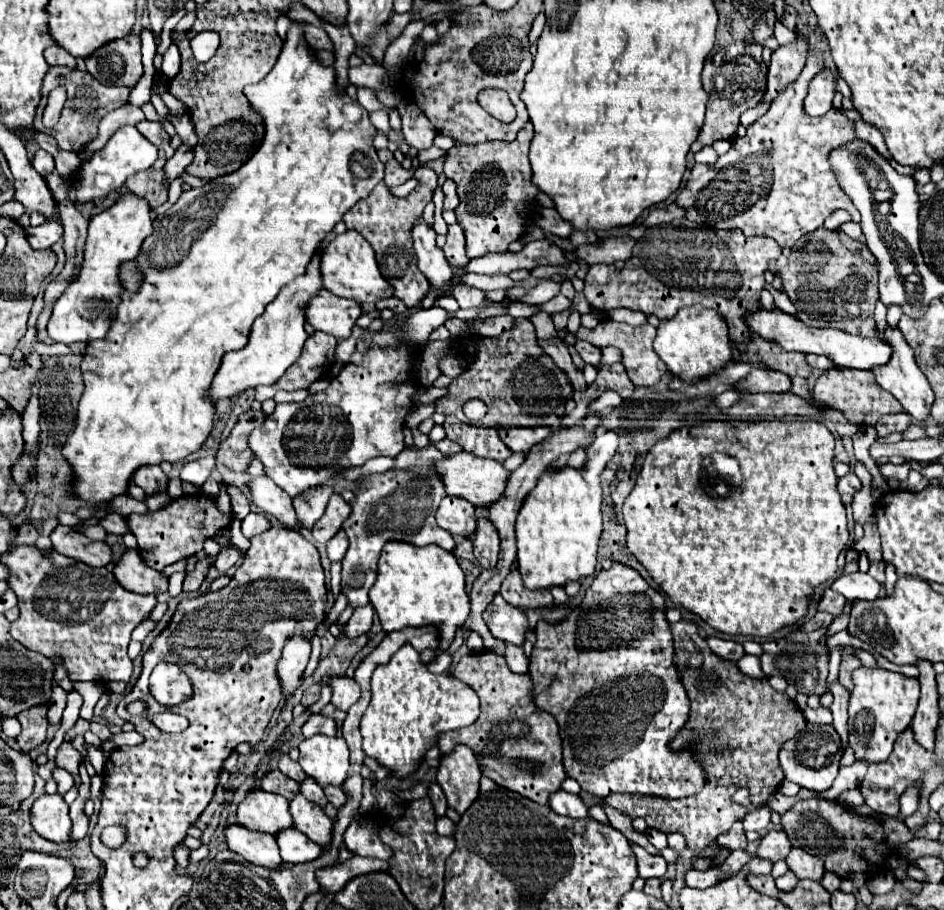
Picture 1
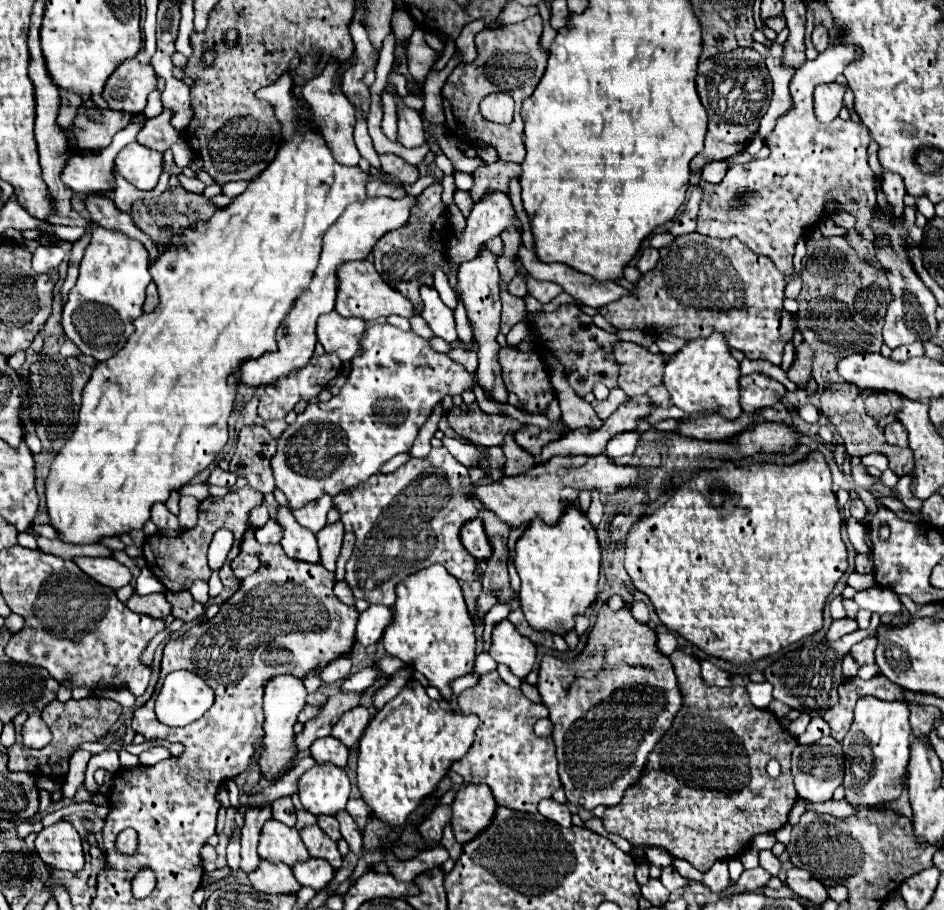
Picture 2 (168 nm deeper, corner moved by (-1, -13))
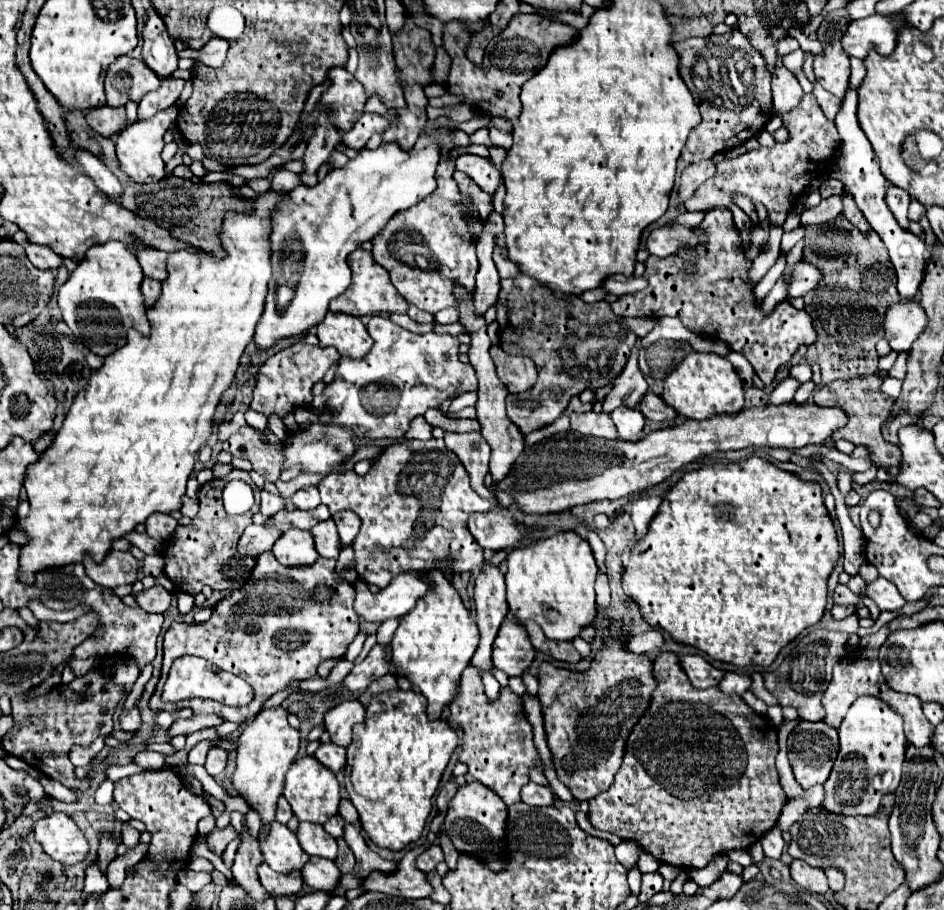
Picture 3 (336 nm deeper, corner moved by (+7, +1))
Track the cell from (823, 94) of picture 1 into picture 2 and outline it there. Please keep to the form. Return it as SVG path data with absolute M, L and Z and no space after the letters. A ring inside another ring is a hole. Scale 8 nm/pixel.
M831 82L831 84L821 84L815 88L815 118L823 124L831 122L837 118L839 110L843 108L843 92L845 86Z

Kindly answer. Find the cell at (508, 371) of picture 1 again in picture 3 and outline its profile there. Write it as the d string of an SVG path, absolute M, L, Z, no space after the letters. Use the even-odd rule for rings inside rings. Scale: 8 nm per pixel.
M492 346L490 355L498 377L511 394L525 392L537 382L537 368L531 358L525 358L525 356L513 358L505 354L499 346Z

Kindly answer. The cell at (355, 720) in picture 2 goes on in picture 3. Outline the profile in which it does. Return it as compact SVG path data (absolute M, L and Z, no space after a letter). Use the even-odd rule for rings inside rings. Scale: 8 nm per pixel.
M357 700L339 702L333 710L325 714L325 726L333 744L347 748L353 740L353 726L363 724L365 708Z

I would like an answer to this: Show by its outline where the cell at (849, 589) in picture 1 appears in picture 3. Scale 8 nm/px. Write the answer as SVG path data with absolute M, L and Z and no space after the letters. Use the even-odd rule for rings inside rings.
M879 578L871 584L867 584L867 594L869 594L869 598L873 598L877 602L877 606L881 610L887 610L887 612L895 612L905 606L899 590L895 590L895 584L887 582L885 578Z

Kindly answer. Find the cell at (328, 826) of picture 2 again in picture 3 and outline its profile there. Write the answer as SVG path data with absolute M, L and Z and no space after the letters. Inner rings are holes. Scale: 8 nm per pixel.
M337 814L337 816L333 816L331 820L327 820L327 824L323 824L323 828L333 836L333 838L343 838L343 826L345 826L345 822L343 822L343 818Z

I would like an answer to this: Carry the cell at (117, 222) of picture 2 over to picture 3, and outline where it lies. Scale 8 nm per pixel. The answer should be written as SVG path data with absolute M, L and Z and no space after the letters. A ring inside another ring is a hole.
M139 246L135 250L135 256L137 256L137 260L143 268L143 274L147 278L155 278L159 282L163 282L167 278L167 254L165 252Z

